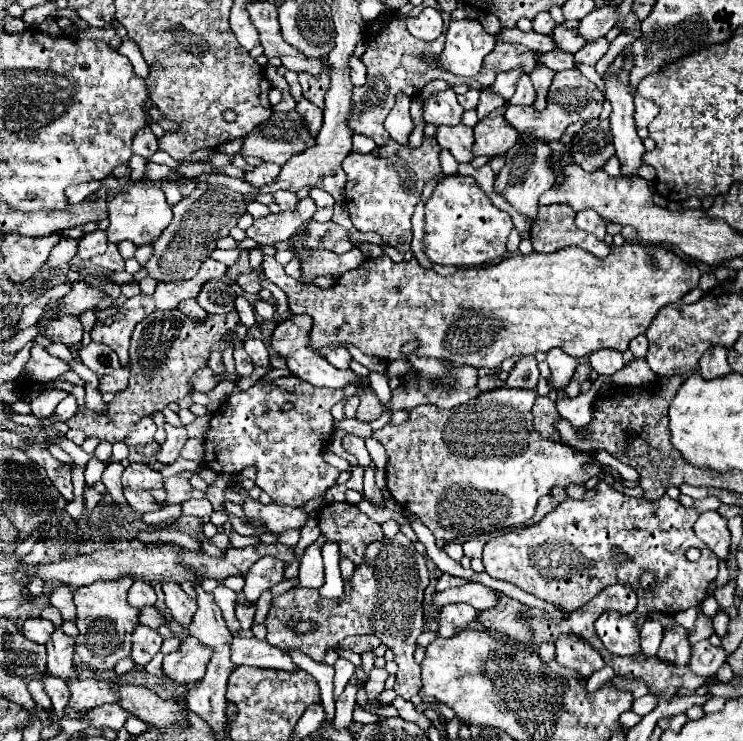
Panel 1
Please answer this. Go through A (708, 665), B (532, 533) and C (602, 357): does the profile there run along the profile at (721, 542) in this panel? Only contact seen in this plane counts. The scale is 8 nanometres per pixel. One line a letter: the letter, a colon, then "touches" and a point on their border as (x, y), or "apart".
A: apart
B: touches (701, 541)
C: apart

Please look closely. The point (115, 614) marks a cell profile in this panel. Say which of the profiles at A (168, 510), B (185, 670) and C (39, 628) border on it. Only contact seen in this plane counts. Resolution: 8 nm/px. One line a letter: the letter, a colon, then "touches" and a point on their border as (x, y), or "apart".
A: apart
B: apart
C: apart

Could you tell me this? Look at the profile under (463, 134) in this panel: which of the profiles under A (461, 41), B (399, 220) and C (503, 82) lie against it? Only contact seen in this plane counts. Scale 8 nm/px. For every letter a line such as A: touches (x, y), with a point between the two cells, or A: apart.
A: apart
B: touches (438, 143)
C: apart

